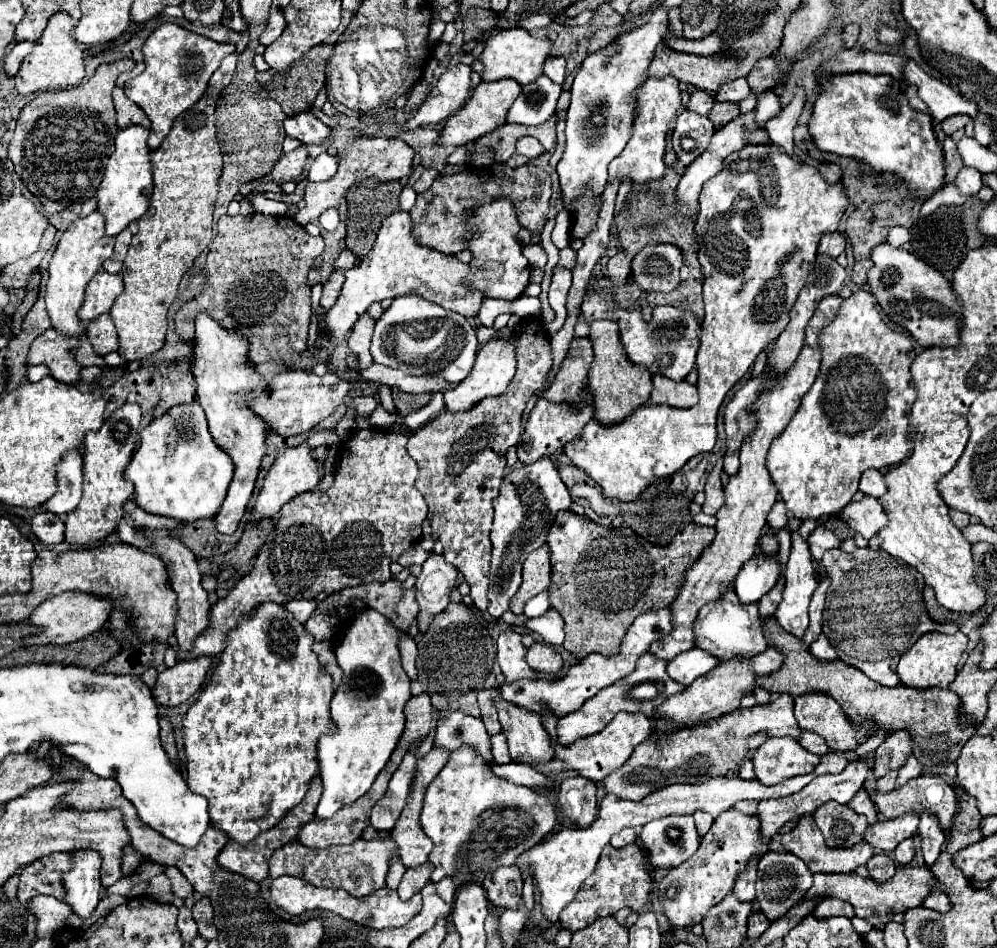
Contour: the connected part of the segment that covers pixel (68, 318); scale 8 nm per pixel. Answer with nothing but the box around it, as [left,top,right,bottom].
[45,211,115,367]

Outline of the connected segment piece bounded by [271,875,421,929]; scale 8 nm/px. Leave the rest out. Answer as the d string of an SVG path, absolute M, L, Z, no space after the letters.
M283 875L283 877L273 879L271 895L277 901L277 905L283 907L291 915L299 915L299 913L309 911L309 909L325 909L325 911L331 911L331 913L343 917L343 919L355 921L357 925L375 927L375 929L401 927L401 925L409 923L421 911L421 895L419 893L413 895L409 901L401 901L397 891L391 891L391 889L385 887L385 889L379 889L365 899L355 899L345 889L321 889L321 887L307 883L305 879L291 877L291 875L287 875L287 877Z

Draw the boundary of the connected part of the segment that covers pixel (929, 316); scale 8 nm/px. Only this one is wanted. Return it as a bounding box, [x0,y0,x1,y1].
[869,243,961,347]

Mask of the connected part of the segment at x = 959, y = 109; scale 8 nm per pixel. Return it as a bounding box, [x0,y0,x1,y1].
[905,59,979,121]

